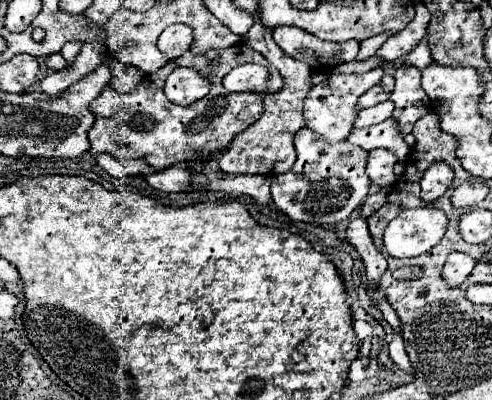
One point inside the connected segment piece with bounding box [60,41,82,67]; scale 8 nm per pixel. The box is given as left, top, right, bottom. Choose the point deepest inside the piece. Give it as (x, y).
(70, 50)

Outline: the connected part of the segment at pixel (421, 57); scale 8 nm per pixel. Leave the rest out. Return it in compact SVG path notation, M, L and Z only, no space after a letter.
M420 43L414 51L410 51L406 55L406 63L416 67L416 69L426 69L430 63L432 63L432 57L430 57L430 49L428 49L428 43Z

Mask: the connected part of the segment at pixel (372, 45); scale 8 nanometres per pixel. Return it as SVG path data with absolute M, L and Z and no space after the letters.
M382 33L382 35L378 35L378 37L370 37L370 39L366 39L366 41L362 41L360 43L360 53L358 53L358 61L366 61L366 59L370 59L380 47L382 47L382 43L388 39L390 35L388 33Z

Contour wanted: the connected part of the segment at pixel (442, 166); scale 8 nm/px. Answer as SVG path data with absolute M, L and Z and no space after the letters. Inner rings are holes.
M442 161L442 163L430 165L430 169L424 173L424 177L420 181L420 185L422 185L422 193L420 193L422 201L432 203L438 197L442 197L444 191L450 187L452 179L454 179L454 171L450 169L448 163Z

